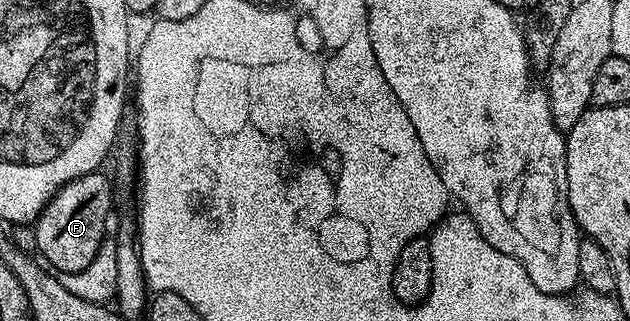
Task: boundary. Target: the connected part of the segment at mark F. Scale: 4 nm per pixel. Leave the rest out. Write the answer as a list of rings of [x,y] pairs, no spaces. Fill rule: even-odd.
[[[105,172],[79,176],[65,186],[58,186],[53,199],[37,215],[35,227],[37,226],[38,251],[36,250],[36,253],[54,271],[63,270],[65,272],[63,274],[67,276],[78,274],[95,258],[101,242],[107,237],[105,225],[109,222],[109,209],[113,206],[114,183],[111,178],[110,182]]]

